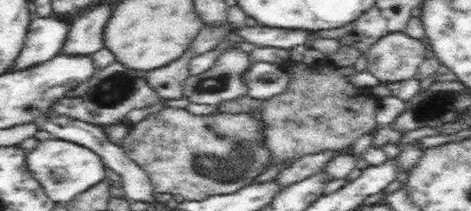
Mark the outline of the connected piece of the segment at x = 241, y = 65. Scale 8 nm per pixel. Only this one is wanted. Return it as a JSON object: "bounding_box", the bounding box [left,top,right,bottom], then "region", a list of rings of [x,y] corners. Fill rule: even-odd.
{"bounding_box":[183,47,252,105],"region":[[[230,47],[226,49],[214,65],[197,76],[188,76],[183,85],[184,96],[192,103],[201,103],[202,105],[215,105],[229,103],[232,100],[239,100],[244,96],[248,96],[248,87],[244,79],[246,69],[252,65],[250,55],[246,51],[242,51],[240,47]]]}

